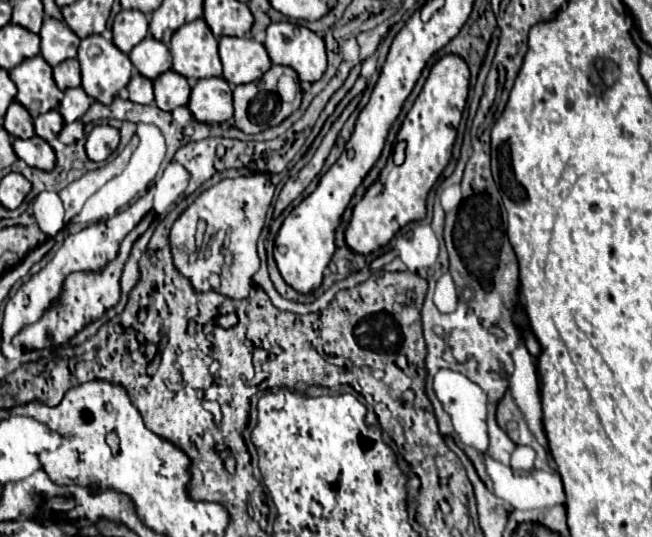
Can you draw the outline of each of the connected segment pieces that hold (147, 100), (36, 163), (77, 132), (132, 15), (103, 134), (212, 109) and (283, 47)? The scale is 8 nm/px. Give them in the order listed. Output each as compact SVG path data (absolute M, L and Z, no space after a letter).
M134 72L134 76L128 82L128 94L132 102L138 104L154 104L154 86L153 81L144 78L142 74Z
M32 136L28 140L16 138L16 140L12 140L12 148L14 148L16 156L32 168L48 170L48 168L52 168L52 164L56 164L54 150L50 148L50 144L46 140L40 140L38 136Z
M76 120L76 122L72 122L72 124L66 124L66 126L64 126L64 132L60 132L58 138L60 138L60 142L64 142L64 144L72 144L72 142L84 138L84 124L82 124L80 120Z
M120 10L114 18L112 32L114 32L114 44L124 54L130 54L130 50L146 36L148 20L140 10Z
M96 126L86 142L86 152L88 158L94 162L104 162L118 146L120 134L112 126Z
M202 78L194 84L188 108L196 122L222 124L232 118L232 90L224 78Z
M276 22L270 24L266 28L266 40L264 46L270 54L272 64L282 64L282 66L290 66L296 70L298 78L302 82L316 82L322 78L324 70L326 70L326 48L324 48L324 40L314 34L312 30L308 30L306 26L300 24L292 24L292 22Z

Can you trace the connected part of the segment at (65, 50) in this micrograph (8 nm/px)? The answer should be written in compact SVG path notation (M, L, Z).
M44 18L38 36L42 40L40 54L50 66L56 66L68 58L76 58L80 38L64 22L56 18Z

